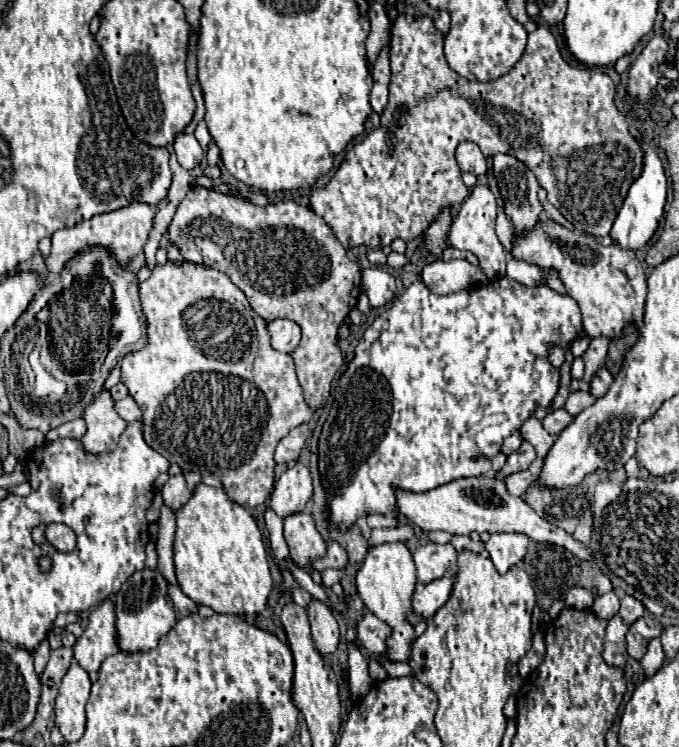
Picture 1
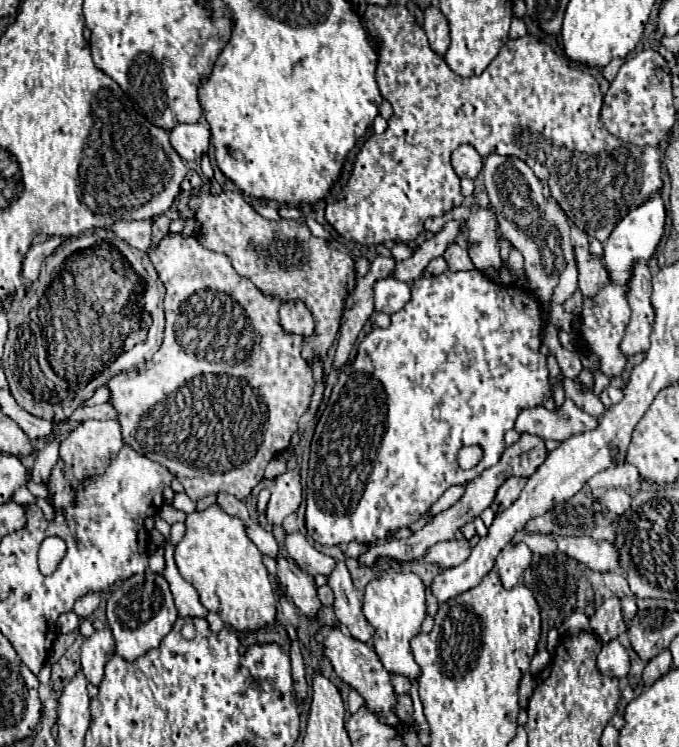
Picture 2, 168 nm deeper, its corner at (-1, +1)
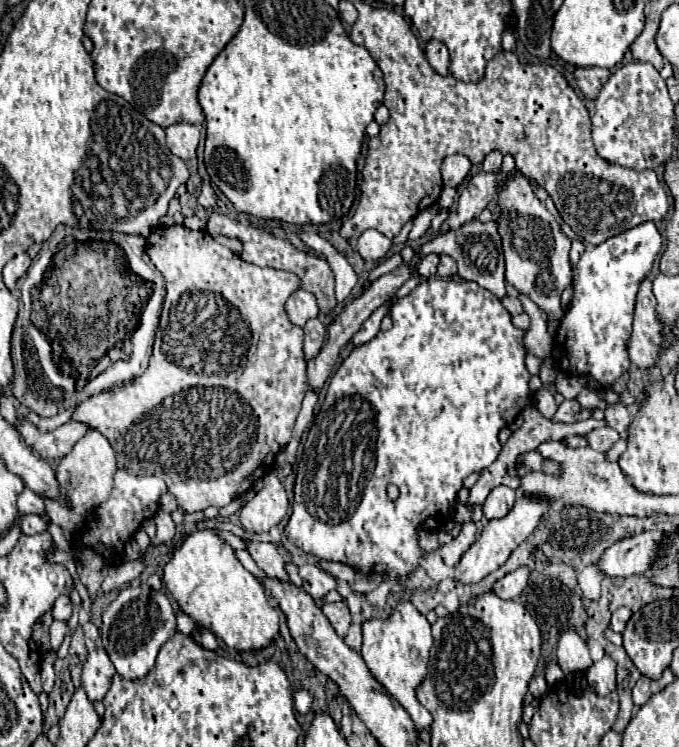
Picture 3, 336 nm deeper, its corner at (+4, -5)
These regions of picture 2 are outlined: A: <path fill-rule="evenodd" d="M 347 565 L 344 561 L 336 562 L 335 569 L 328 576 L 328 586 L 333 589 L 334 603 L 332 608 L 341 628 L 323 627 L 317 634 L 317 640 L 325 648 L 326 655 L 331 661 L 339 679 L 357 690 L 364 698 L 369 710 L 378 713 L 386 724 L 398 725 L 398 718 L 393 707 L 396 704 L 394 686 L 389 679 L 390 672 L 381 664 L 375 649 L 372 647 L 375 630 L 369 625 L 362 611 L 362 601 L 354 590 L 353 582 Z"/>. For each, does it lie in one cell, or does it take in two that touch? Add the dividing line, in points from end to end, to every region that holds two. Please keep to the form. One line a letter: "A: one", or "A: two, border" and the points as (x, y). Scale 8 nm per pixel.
A: two, border (341, 628), (356, 639), (371, 645)

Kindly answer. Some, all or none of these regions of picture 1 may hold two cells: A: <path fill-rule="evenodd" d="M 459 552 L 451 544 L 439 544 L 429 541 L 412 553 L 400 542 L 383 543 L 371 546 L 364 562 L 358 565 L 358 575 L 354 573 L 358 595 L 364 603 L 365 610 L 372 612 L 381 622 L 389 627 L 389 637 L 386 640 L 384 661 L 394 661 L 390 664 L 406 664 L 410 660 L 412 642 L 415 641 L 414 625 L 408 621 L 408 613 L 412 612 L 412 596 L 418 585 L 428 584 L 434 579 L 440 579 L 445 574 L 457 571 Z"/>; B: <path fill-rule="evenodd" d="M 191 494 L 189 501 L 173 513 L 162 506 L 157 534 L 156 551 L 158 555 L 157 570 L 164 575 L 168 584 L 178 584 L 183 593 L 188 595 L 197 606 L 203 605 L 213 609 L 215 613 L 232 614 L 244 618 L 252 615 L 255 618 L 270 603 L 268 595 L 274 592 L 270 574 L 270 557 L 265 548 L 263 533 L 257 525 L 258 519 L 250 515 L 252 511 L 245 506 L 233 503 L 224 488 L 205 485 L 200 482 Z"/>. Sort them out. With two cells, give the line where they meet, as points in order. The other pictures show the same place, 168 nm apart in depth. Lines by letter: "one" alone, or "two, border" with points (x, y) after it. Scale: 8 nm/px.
A: two, border (413, 555), (412, 560), (415, 565), (416, 582), (418, 584)
B: two, border (175, 513), (176, 530), (173, 540), (173, 563), (177, 583)

